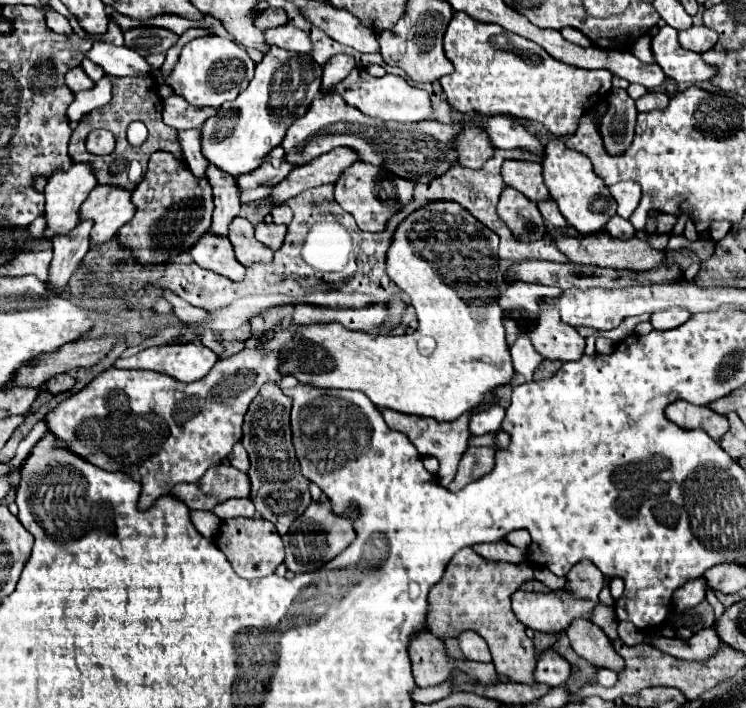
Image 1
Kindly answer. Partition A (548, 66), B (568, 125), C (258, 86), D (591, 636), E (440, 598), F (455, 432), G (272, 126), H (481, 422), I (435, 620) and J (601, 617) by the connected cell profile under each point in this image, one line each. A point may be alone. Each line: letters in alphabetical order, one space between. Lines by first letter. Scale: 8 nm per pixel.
A B
C G
D
E I
F
H
J

